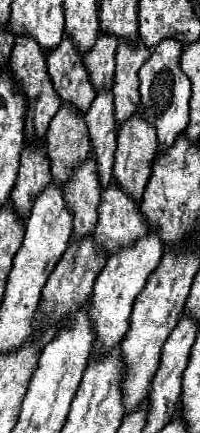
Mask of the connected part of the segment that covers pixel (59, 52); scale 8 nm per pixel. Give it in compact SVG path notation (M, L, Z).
M65 34L53 50L49 50L47 72L61 100L69 100L77 108L81 108L81 112L89 110L97 92L93 90L81 52L77 50L69 34Z

